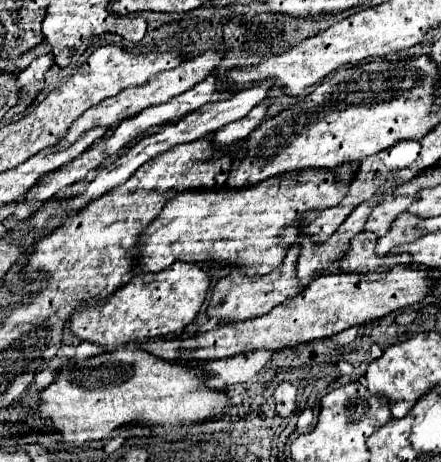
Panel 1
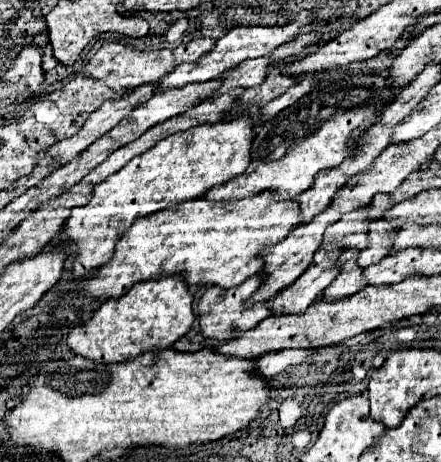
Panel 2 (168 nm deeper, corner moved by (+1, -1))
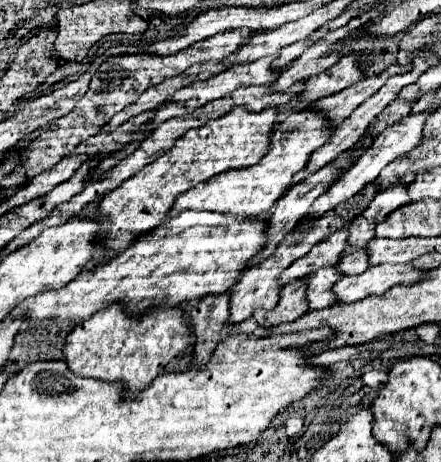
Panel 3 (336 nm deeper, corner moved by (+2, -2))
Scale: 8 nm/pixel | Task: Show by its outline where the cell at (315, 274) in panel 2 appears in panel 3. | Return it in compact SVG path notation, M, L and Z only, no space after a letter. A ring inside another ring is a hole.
M305 278L303 280L295 280L291 284L287 284L281 294L279 294L279 304L273 310L257 310L253 312L253 318L257 320L259 326L269 328L269 326L277 326L281 322L293 322L297 320L301 314L305 314L307 308L307 300L305 300Z

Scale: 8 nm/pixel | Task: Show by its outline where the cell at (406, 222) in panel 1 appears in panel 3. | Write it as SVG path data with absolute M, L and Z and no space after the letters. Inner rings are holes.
M347 248L343 252L339 264L335 266L335 270L345 276L357 276L357 274L365 272L367 268L369 268L369 258L363 248Z

